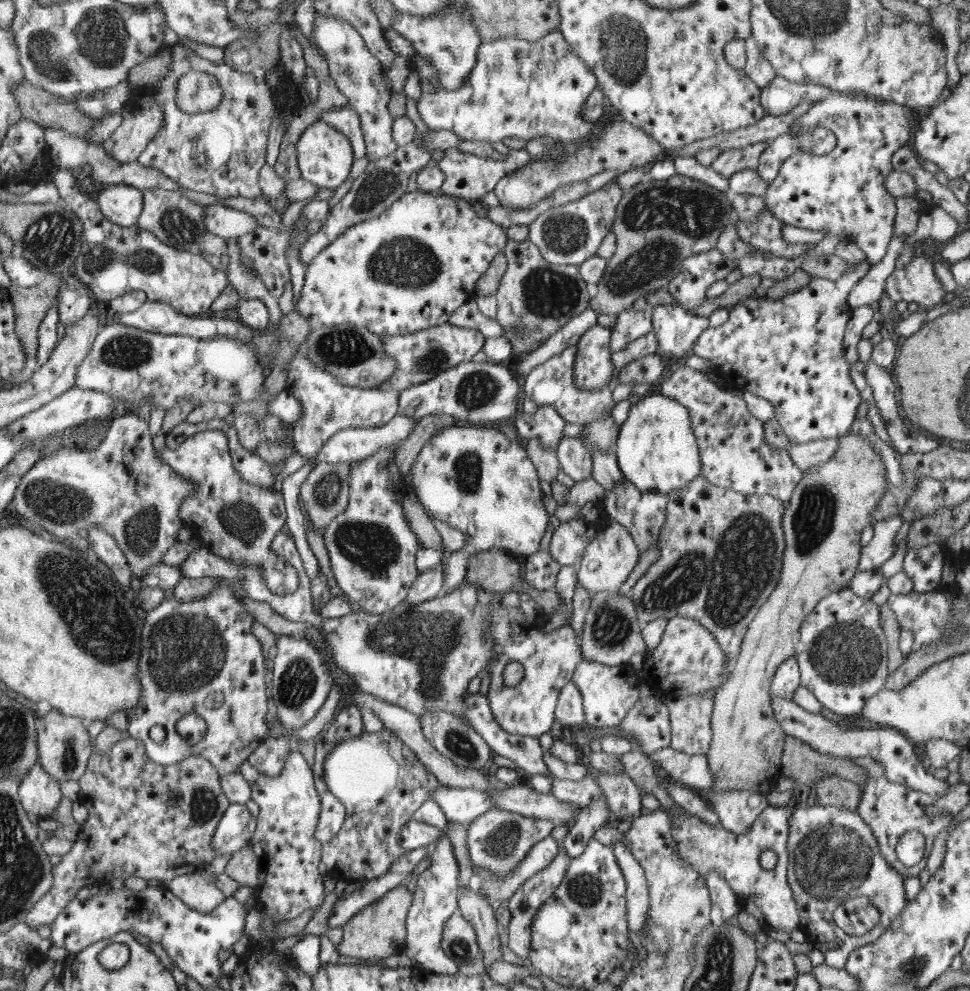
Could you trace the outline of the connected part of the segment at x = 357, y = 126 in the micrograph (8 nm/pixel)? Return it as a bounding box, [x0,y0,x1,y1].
[321,104,366,159]

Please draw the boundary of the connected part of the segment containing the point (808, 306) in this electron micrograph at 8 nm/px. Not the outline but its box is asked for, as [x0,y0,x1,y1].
[692,261,871,444]

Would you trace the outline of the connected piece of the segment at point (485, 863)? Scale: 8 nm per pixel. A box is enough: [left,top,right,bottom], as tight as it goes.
[466,808,556,880]

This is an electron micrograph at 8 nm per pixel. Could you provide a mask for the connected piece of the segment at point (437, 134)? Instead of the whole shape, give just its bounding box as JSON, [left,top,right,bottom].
[406,98,462,155]

